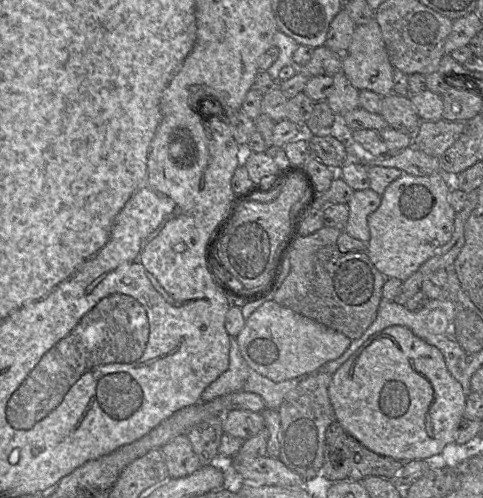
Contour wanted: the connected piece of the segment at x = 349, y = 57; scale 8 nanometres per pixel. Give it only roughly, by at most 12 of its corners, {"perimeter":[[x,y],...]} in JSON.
{"perimeter":[[373,17],[355,27],[342,72],[359,91],[393,93],[394,67]]}

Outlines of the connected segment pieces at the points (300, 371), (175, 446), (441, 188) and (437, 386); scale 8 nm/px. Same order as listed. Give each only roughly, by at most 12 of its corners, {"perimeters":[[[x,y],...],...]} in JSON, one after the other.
{"perimeters":[[[274,300],[236,339],[274,382],[317,371],[351,343]],[[187,434],[161,452],[171,478],[202,466]],[[402,174],[366,254],[404,282],[450,241],[451,178]],[[404,326],[332,374],[336,422],[401,462],[455,440],[467,392]]]}

